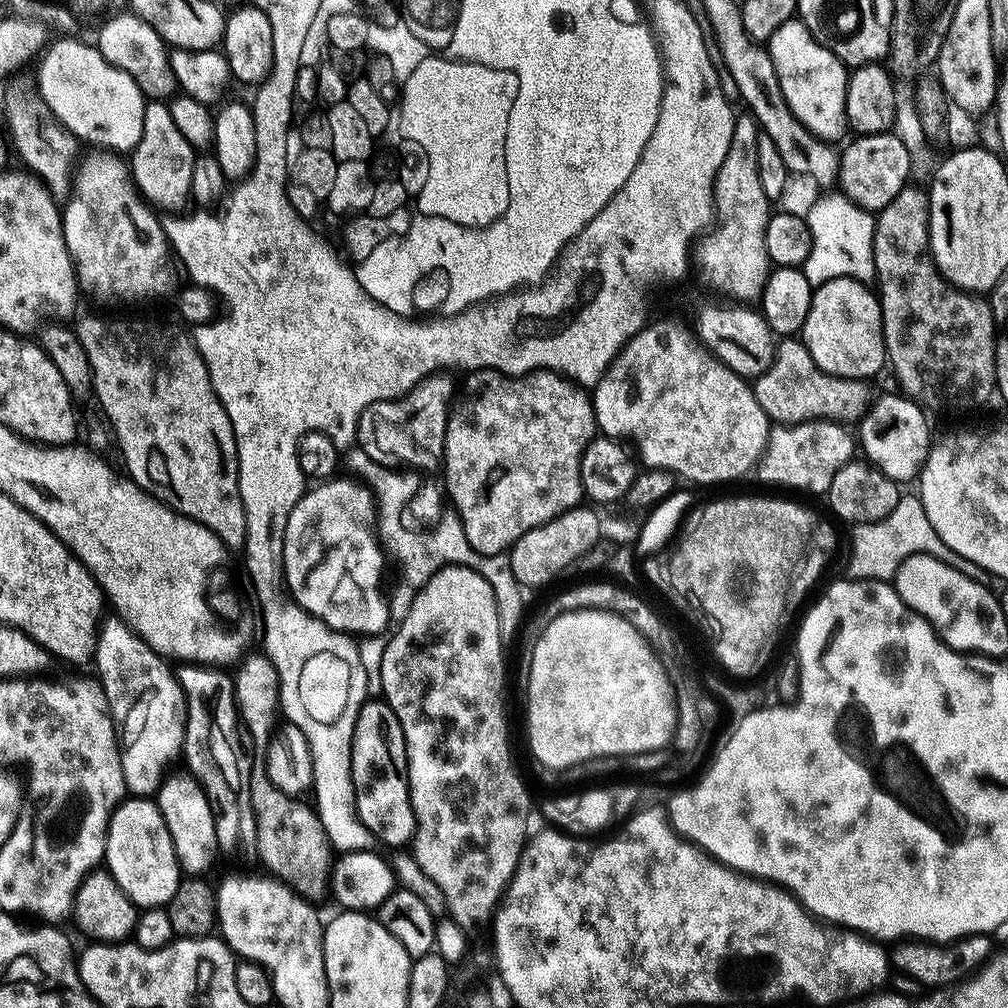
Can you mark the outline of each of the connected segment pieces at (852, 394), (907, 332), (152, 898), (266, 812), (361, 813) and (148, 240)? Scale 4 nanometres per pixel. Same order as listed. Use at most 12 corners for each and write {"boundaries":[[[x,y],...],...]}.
{"boundaries":[[[803,339],[775,345],[754,391],[780,426],[863,420],[869,385],[831,376]],[[928,194],[876,216],[875,283],[899,391],[997,395],[997,313],[932,261]],[[155,799],[108,818],[103,863],[137,909],[182,873]],[[252,756],[254,852],[309,902],[334,849],[311,803],[282,794]],[[383,699],[352,739],[356,816],[377,841],[416,835],[408,743]],[[96,150],[62,208],[79,291],[152,300],[172,284],[161,217]]]}

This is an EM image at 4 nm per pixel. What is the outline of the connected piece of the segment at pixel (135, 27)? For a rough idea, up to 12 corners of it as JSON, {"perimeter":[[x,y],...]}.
{"perimeter":[[109,15],[94,39],[148,100],[177,91],[169,47],[141,16]]}

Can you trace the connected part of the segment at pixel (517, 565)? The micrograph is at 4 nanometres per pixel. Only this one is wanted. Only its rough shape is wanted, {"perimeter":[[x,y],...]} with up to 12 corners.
{"perimeter":[[571,508],[507,553],[517,582],[548,584],[594,548],[601,513]]}

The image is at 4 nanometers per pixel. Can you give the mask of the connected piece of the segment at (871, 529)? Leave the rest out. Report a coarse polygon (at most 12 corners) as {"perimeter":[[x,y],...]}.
{"perimeter":[[917,495],[853,525],[849,579],[891,581],[914,553],[951,559]]}

